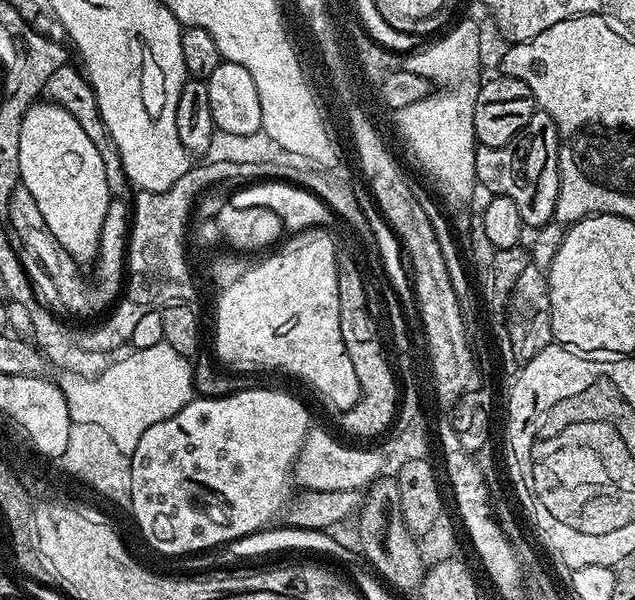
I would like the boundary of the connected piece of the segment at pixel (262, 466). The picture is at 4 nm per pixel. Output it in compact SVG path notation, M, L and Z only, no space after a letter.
M245 387L238 388L237 392L230 397L194 396L193 400L187 403L187 407L171 415L171 419L163 419L163 423L155 423L155 427L147 427L147 431L143 431L143 439L139 439L139 447L135 447L130 459L131 495L128 508L133 511L133 517L141 528L142 539L155 552L166 553L169 557L181 559L186 555L213 551L216 545L225 547L231 541L237 541L249 533L259 532L272 526L276 522L273 520L276 517L278 519L279 514L286 508L295 493L294 465L301 448L304 447L305 436L308 435L310 428L309 413L299 398L292 397L289 393L280 393L277 389L245 389Z

